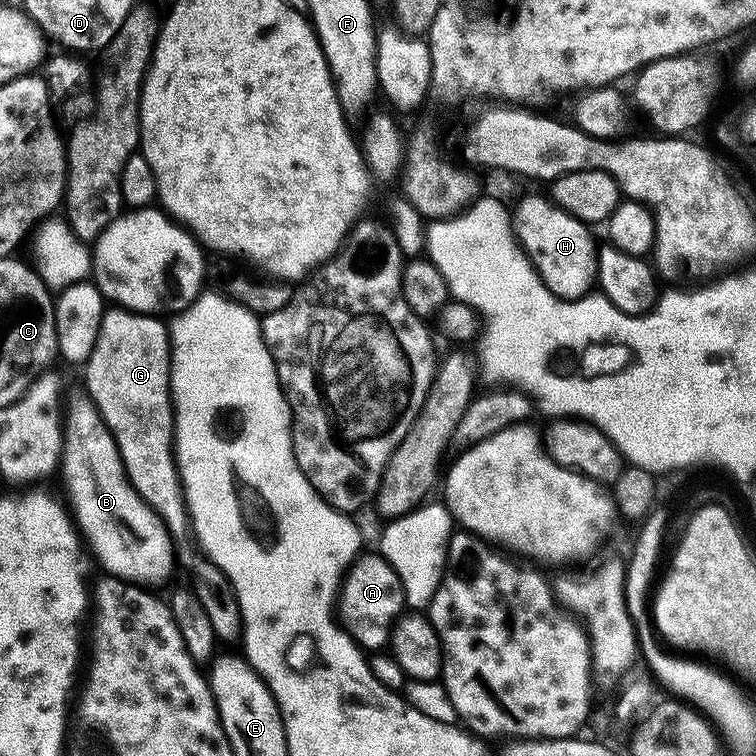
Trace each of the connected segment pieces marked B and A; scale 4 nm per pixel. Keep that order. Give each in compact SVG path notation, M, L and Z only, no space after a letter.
M83 391L74 393L69 400L67 397L62 408L62 427L64 451L58 468L61 473L64 471L64 488L68 491L66 504L87 551L96 555L97 562L105 568L103 571L107 575L115 576L118 580L127 580L137 586L166 583L171 578L172 571L177 571L178 568L176 545L172 535L160 515L141 498L138 490L134 490L118 454L118 446L114 442L112 432L91 397Z
M361 554L352 561L351 568L344 573L343 581L340 585L338 593L338 620L345 632L360 645L361 649L376 648L372 650L380 650L380 648L389 643L392 639L392 627L396 625L402 613L405 611L404 591L402 590L402 582L398 578L398 574L394 574L394 570L384 561L384 557L379 554L367 556Z

